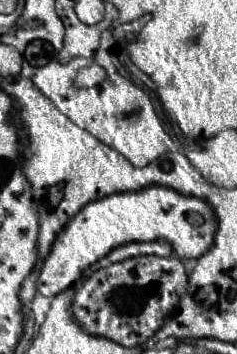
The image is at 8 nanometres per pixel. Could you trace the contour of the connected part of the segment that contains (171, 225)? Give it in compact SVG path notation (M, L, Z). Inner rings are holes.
M149 187L129 193L113 193L97 201L87 203L57 235L49 257L43 263L43 271L37 281L37 289L45 297L55 297L63 289L69 289L81 273L103 259L111 249L133 241L165 239L175 253L185 259L201 257L215 239L217 217L207 201L199 197L181 195L165 187Z

